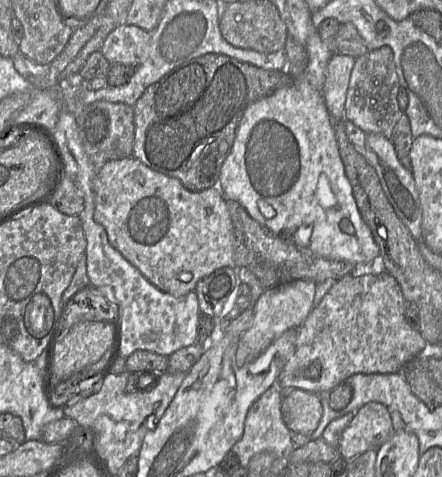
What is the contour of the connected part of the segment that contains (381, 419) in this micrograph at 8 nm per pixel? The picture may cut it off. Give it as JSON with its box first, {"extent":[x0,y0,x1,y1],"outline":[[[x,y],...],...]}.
{"extent":[337,402,394,460],"outline":[[[369,402],[359,408],[344,429],[337,447],[341,457],[351,460],[369,450],[376,450],[394,434],[388,407]]]}

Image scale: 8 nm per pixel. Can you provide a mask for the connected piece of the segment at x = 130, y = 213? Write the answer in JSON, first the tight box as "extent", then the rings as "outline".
{"extent":[93,156,234,297],"outline":[[[132,156],[97,166],[93,192],[94,220],[103,226],[110,244],[159,290],[181,297],[216,270],[234,266],[233,224],[227,199],[218,188],[190,191],[178,179],[154,171]]]}

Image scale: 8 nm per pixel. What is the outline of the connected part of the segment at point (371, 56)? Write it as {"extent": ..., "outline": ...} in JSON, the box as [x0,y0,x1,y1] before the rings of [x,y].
{"extent":[344,46,402,138],"outline":[[[384,46],[355,59],[345,100],[344,120],[352,122],[367,135],[379,134],[389,138],[402,112],[397,99],[400,84],[392,50]]]}

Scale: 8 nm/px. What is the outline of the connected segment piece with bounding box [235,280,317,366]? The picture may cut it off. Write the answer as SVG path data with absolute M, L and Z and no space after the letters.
M294 280L263 291L253 307L252 323L238 342L235 359L239 366L255 360L277 337L288 330L296 329L304 322L315 306L316 285L311 280Z

